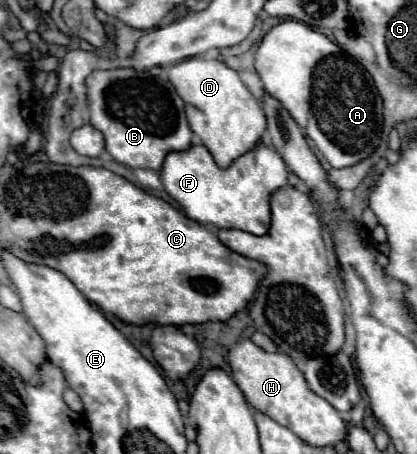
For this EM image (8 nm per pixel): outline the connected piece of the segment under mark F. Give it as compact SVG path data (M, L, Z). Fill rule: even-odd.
M260 141L254 149L246 151L238 159L232 161L230 167L222 169L214 163L210 157L210 151L202 143L194 143L184 151L170 151L162 163L160 169L160 181L166 189L166 193L180 205L180 209L186 213L186 217L202 223L202 225L216 225L218 229L242 229L250 231L254 235L264 235L270 227L270 195L286 185L288 167L280 153L272 149L268 143Z

